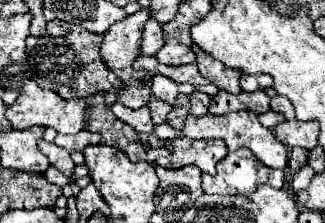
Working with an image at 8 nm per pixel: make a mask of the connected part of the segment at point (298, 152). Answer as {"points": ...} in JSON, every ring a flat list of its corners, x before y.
{"points":[[293,147,291,153,289,153,289,167,297,171,299,167,307,165,307,155,309,155,309,151,305,151,301,147]]}

